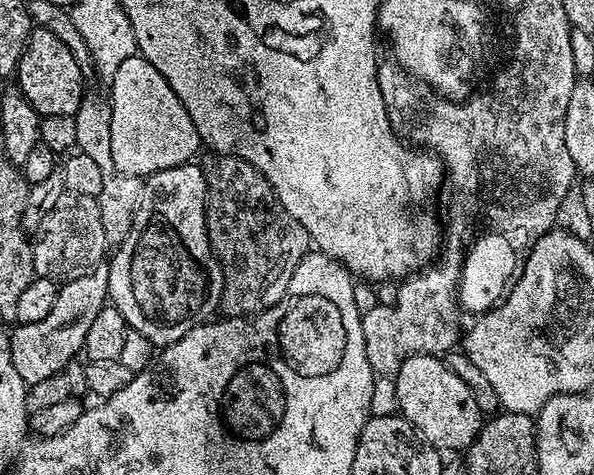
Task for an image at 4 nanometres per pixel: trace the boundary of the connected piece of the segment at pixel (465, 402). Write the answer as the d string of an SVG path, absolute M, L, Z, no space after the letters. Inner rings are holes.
M415 354L406 359L396 371L396 391L398 392L399 413L411 424L416 433L437 451L467 451L472 441L478 436L482 425L482 412L474 402L475 392L463 383L453 370L448 369L447 361L435 354Z

